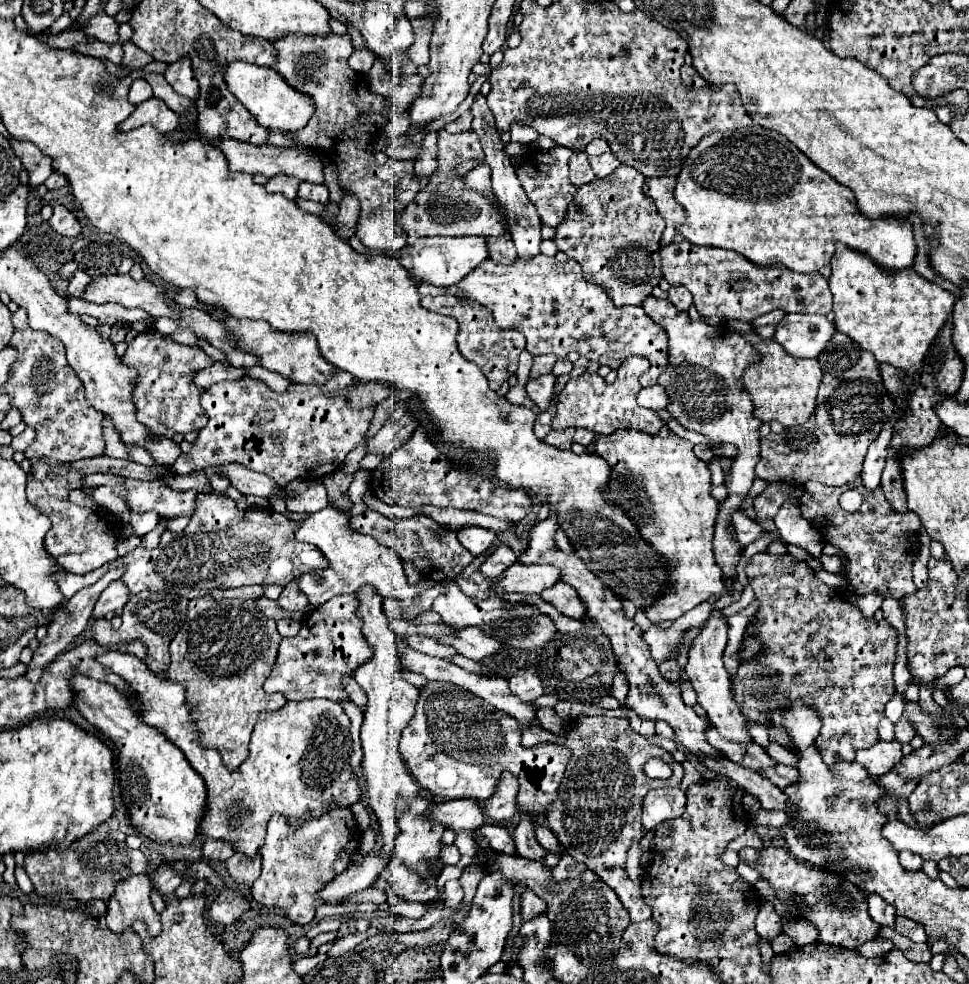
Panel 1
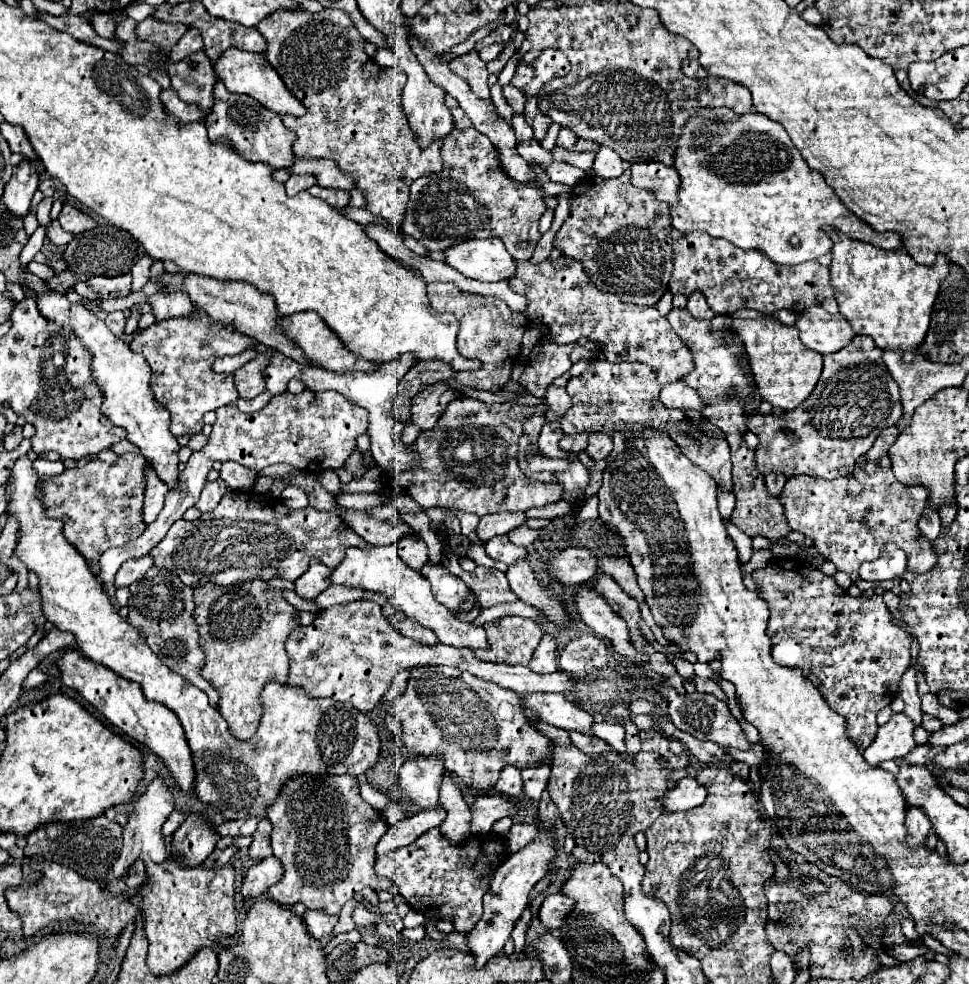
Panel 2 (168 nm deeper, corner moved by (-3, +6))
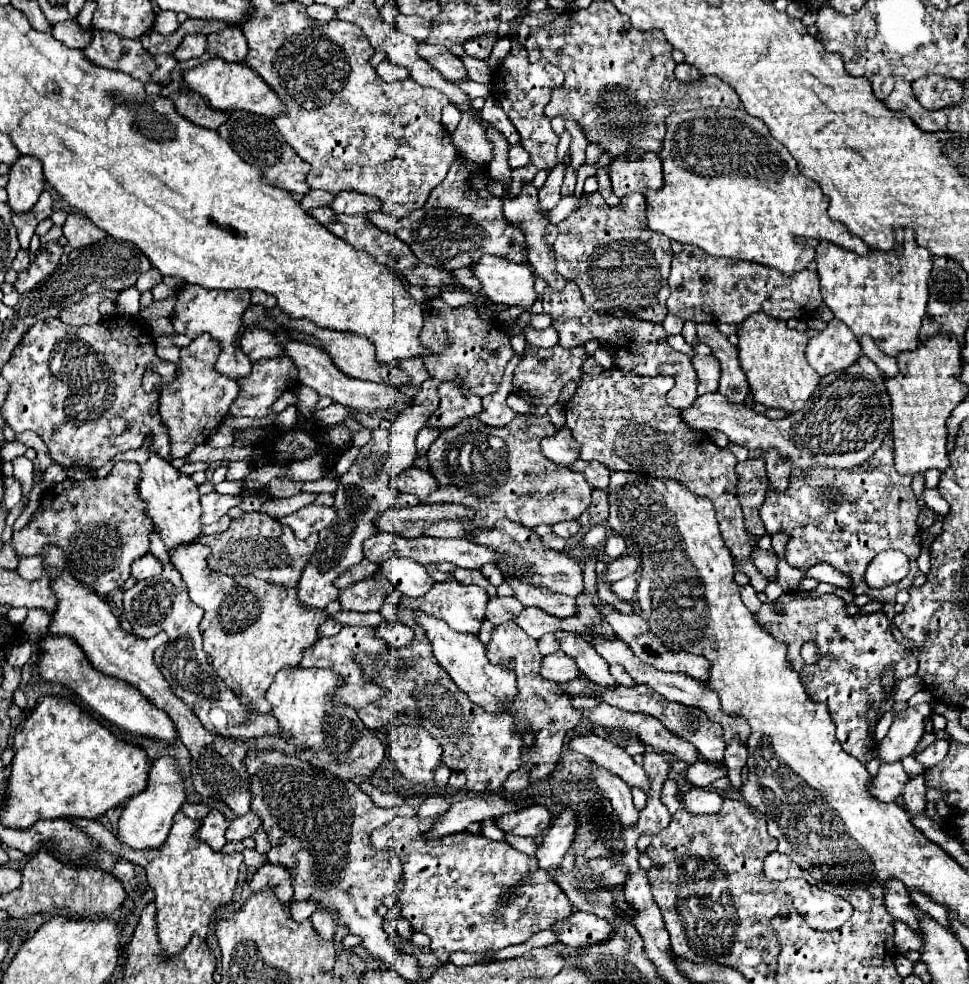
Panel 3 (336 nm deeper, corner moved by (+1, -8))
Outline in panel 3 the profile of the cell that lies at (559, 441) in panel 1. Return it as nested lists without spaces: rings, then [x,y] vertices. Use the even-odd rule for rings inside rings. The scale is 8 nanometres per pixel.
[[[579,459],[573,465],[569,465],[569,469],[583,473],[587,483],[593,489],[603,489],[603,491],[609,489],[609,475],[611,475],[611,471],[607,467],[603,467],[599,461],[583,461],[583,459]]]

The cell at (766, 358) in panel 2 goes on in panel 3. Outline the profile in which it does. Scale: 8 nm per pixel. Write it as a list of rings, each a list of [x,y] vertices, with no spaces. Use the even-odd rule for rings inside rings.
[[[765,313],[749,315],[745,323],[739,323],[737,337],[739,361],[745,369],[755,403],[775,409],[779,407],[789,413],[799,411],[821,381],[821,375],[817,375],[817,371],[813,371],[813,367],[809,367],[809,361],[805,359],[809,337],[803,331],[789,329],[787,323],[781,323],[781,319],[773,319]]]

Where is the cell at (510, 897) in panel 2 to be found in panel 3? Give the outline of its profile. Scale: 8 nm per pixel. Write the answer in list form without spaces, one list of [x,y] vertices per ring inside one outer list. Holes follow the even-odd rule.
[[[563,809],[559,819],[553,821],[553,825],[545,831],[543,843],[537,849],[537,859],[539,867],[545,869],[549,875],[555,873],[555,869],[561,865],[565,851],[573,843],[577,831],[577,819],[573,809]]]

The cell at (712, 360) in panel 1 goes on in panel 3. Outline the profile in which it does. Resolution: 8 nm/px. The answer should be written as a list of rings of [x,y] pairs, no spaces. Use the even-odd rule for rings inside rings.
[[[695,355],[693,359],[693,367],[697,371],[697,393],[703,395],[703,393],[713,393],[717,391],[717,383],[719,383],[719,377],[721,377],[721,369],[719,369],[719,361],[709,355],[709,357],[703,357],[703,355]]]

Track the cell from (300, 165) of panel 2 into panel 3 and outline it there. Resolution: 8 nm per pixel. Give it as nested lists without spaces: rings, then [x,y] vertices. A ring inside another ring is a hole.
[[[343,191],[337,193],[335,201],[331,203],[331,209],[335,213],[345,213],[345,215],[367,215],[373,211],[381,211],[381,201],[371,195]]]

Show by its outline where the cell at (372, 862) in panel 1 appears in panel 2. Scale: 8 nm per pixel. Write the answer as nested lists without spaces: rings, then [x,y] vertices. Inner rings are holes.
[[[443,807],[425,809],[425,811],[419,811],[419,813],[403,819],[403,821],[399,821],[397,825],[391,825],[387,829],[387,833],[379,839],[379,843],[375,847],[375,855],[383,857],[385,853],[389,853],[397,847],[405,847],[405,845],[413,843],[427,829],[439,827],[443,823],[445,815],[447,815],[447,811]]]

